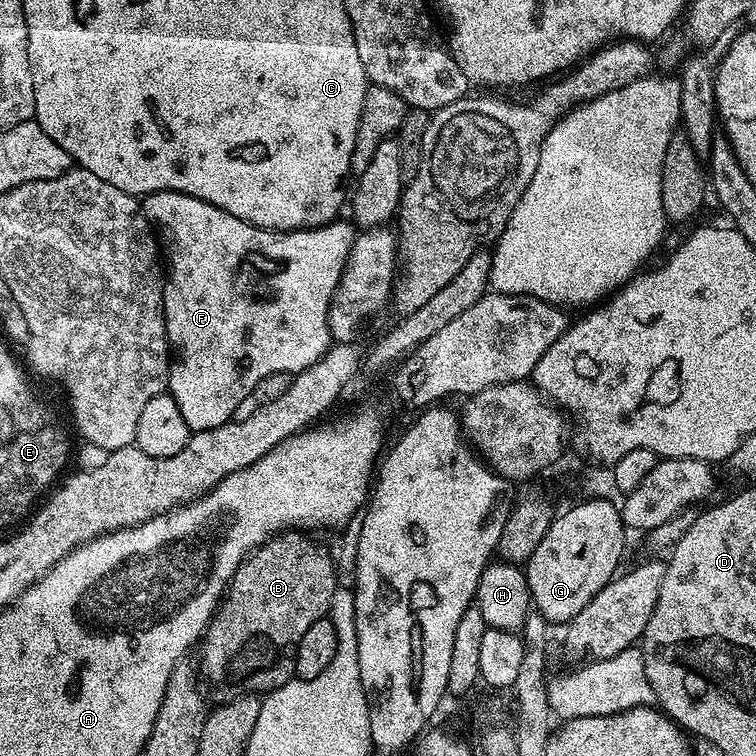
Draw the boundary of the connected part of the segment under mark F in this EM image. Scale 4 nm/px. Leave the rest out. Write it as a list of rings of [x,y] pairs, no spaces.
[[[155,192],[143,197],[142,207],[144,216],[152,225],[159,247],[162,249],[163,259],[166,261],[166,279],[164,281],[164,321],[170,349],[170,363],[168,365],[167,395],[178,402],[178,411],[186,421],[189,433],[201,432],[227,424],[232,419],[234,410],[242,398],[252,395],[254,386],[266,374],[291,372],[293,374],[314,366],[320,357],[332,347],[334,341],[332,331],[328,325],[328,311],[332,295],[340,276],[344,273],[348,251],[356,241],[357,229],[347,219],[337,218],[330,224],[320,228],[304,228],[301,232],[271,232],[269,228],[255,228],[250,222],[242,222],[242,218],[234,218],[234,214],[226,214],[226,210],[218,210],[218,206],[210,206],[198,198],[190,198],[186,194],[177,192]]]

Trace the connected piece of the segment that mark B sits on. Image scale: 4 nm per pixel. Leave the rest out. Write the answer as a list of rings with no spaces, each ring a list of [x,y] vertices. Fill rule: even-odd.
[[[289,530],[273,536],[261,548],[253,550],[232,575],[199,645],[199,675],[205,685],[208,683],[220,695],[221,701],[233,696],[271,694],[274,689],[285,687],[296,676],[295,655],[306,630],[331,613],[332,599],[338,587],[336,564],[331,554],[308,536],[311,535],[304,530]]]

